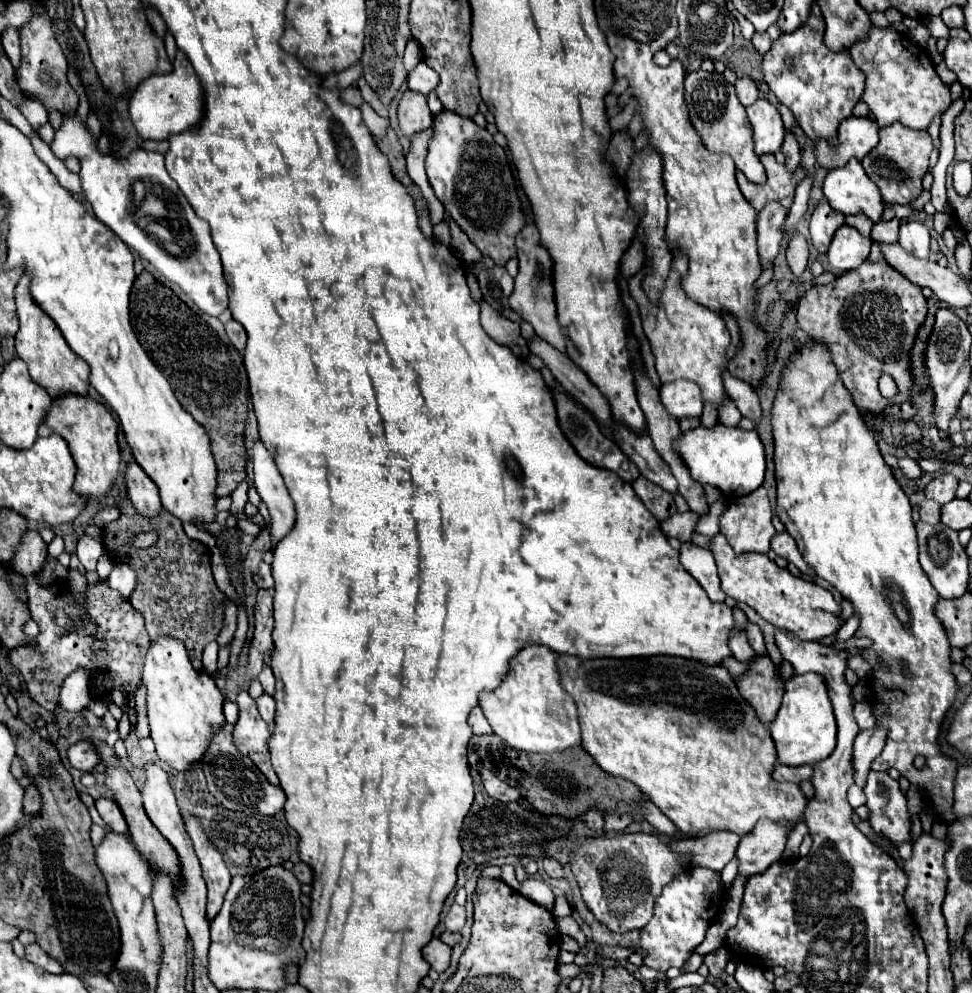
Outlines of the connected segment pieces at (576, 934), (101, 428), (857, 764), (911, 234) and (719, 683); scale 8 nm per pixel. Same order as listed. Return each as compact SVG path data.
M572 916L556 918L555 921L560 934L572 937L581 948L586 945L586 936Z
M65 394L63 398L53 398L51 410L45 414L39 426L39 436L49 434L61 434L69 444L69 450L77 464L75 492L87 494L89 498L101 498L113 488L115 476L121 468L121 454L117 446L117 422L113 420L105 404L97 402L91 396L79 394Z
M869 728L857 734L855 750L853 750L853 768L855 768L855 784L859 788L865 786L865 778L871 770L871 762L883 750L885 738L887 738L887 728Z
M921 222L901 224L901 248L917 258L929 258L929 230Z
M557 656L559 664L559 678L563 684L563 690L571 694L571 698L577 704L579 712L579 724L581 724L581 742L583 748L593 756L593 760L613 776L621 776L625 780L631 780L681 832L707 832L707 828L713 830L729 830L739 836L745 836L753 830L759 818L769 818L769 820L789 820L793 824L803 820L803 810L807 806L807 798L799 790L797 784L785 784L785 782L775 782L771 778L773 764L777 762L777 750L773 744L773 738L769 730L765 728L763 722L755 718L755 712L751 706L739 696L739 690L735 682L731 680L729 672L723 666L705 666L695 660L685 660L685 658L671 658L671 656L651 656L651 658L625 658L625 660L611 660L611 658L571 658L571 656Z

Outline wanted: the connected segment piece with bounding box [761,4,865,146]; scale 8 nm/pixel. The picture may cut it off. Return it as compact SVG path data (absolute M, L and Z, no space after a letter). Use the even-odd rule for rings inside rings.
M817 4L809 14L809 20L791 34L783 34L773 42L771 50L763 56L763 80L769 90L785 104L803 132L813 140L827 140L837 146L837 128L841 120L853 114L855 104L861 100L865 74L853 64L849 52L833 52L823 44L825 22Z

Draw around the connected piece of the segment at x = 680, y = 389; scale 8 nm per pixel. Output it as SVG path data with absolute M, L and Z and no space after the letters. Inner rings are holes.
M669 382L661 386L661 402L667 408L667 412L681 420L687 416L701 416L703 410L703 398L699 386L695 382Z

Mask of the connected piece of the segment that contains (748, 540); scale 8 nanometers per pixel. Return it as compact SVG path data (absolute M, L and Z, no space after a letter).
M761 486L749 496L731 502L721 516L721 534L727 538L735 554L769 552L769 540L775 534L771 524L771 504L767 490Z

